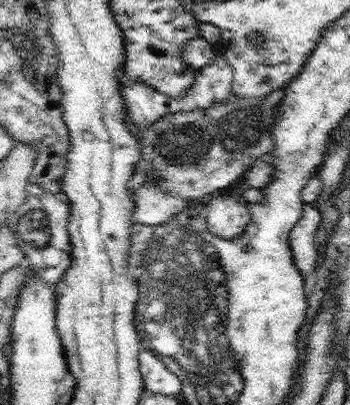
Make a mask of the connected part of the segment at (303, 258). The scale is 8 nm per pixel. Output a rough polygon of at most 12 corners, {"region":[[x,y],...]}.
{"region":[[305,203],[289,233],[293,263],[304,279],[321,260],[315,242],[319,209]]}

